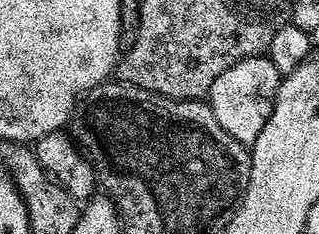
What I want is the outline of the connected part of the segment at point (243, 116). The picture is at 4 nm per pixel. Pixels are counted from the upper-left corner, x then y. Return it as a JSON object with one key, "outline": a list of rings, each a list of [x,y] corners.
{"outline":[[[267,56],[260,58],[244,58],[239,60],[223,76],[211,84],[207,95],[207,103],[217,115],[218,122],[225,132],[236,142],[251,144],[263,132],[263,124],[273,111],[273,102],[277,98],[277,89],[283,75],[275,68],[275,64]]]}

